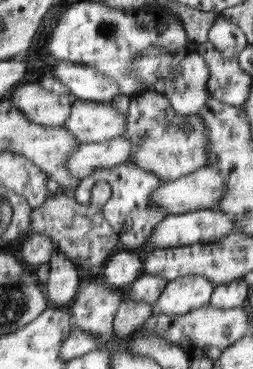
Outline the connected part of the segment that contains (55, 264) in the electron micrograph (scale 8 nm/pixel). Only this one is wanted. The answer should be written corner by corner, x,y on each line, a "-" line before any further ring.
54,252
49,263
37,267
36,274
40,284
48,288
48,300
53,307
67,309
82,280
77,266
67,260
64,254

